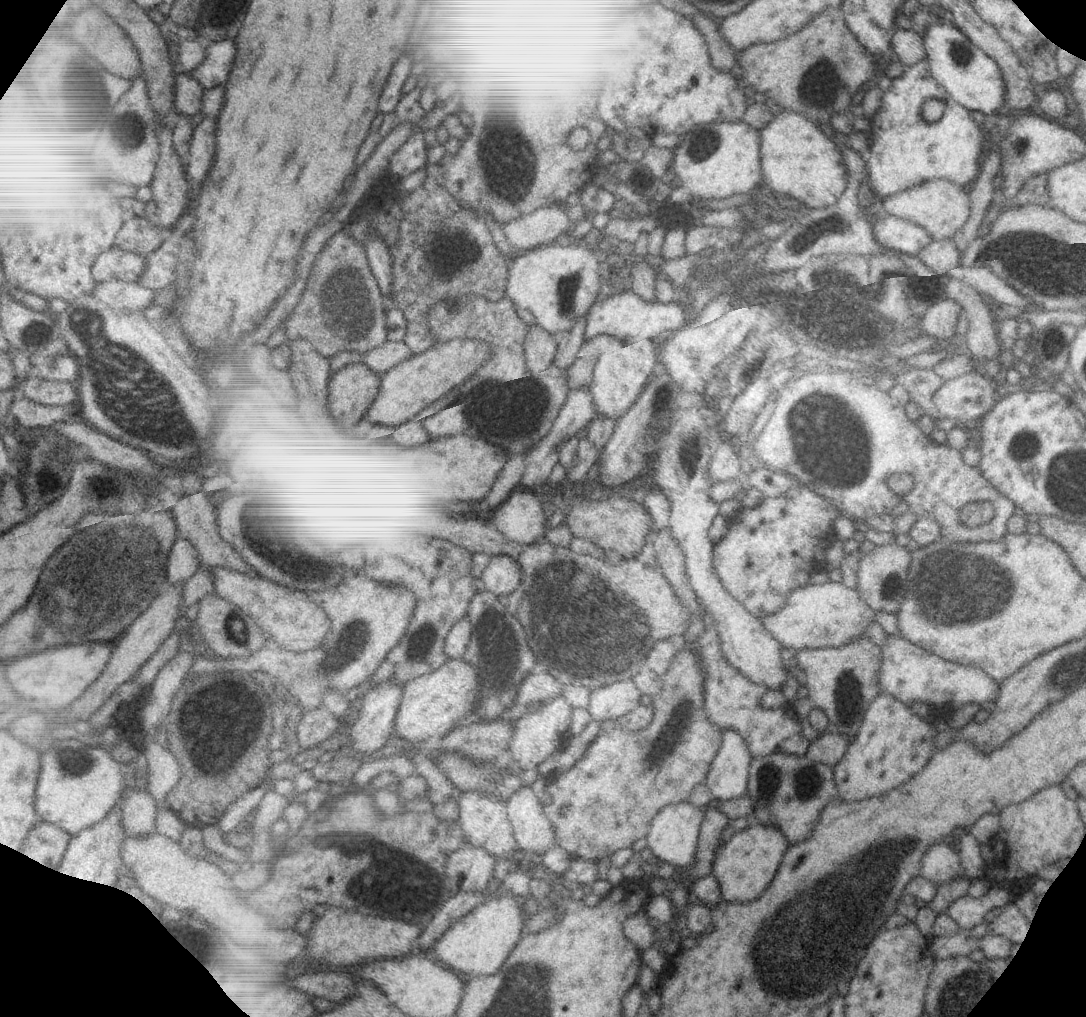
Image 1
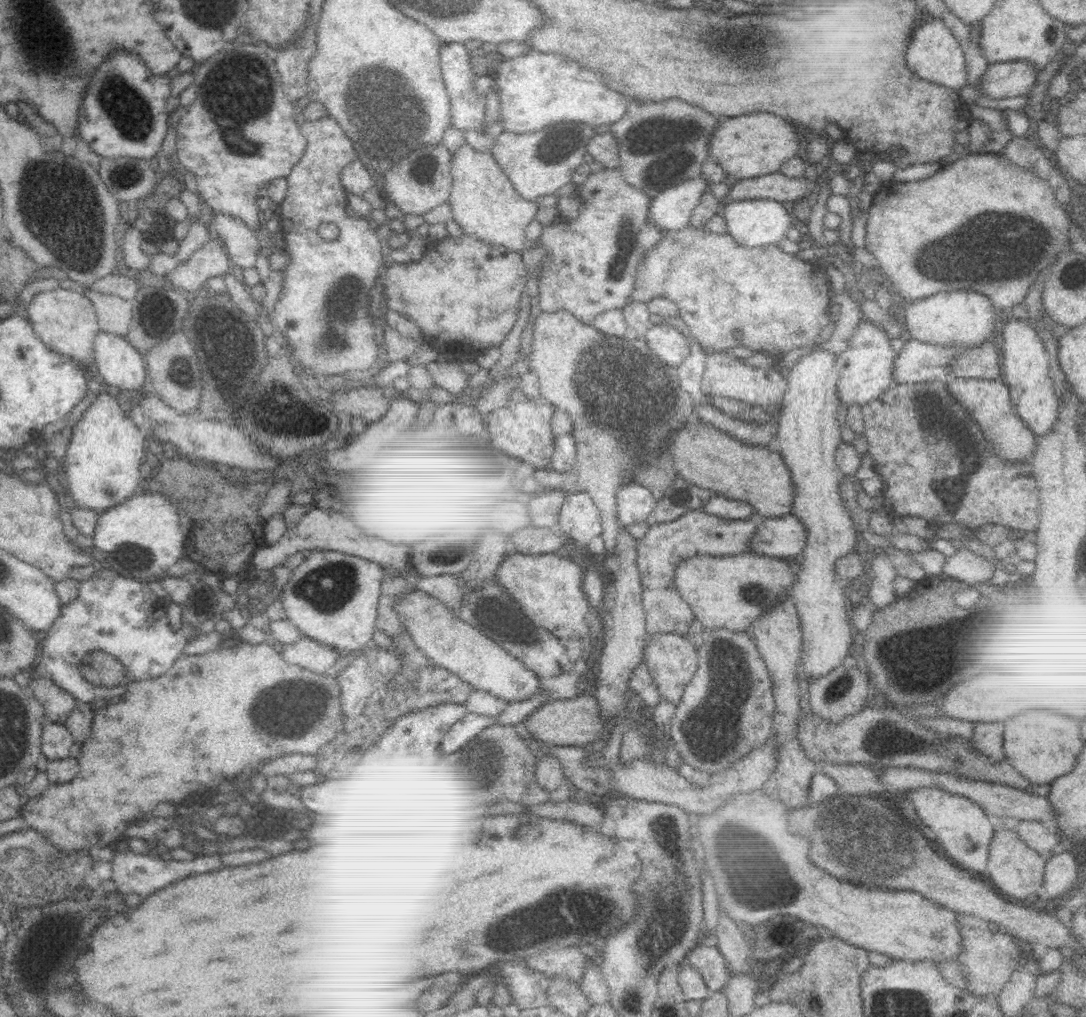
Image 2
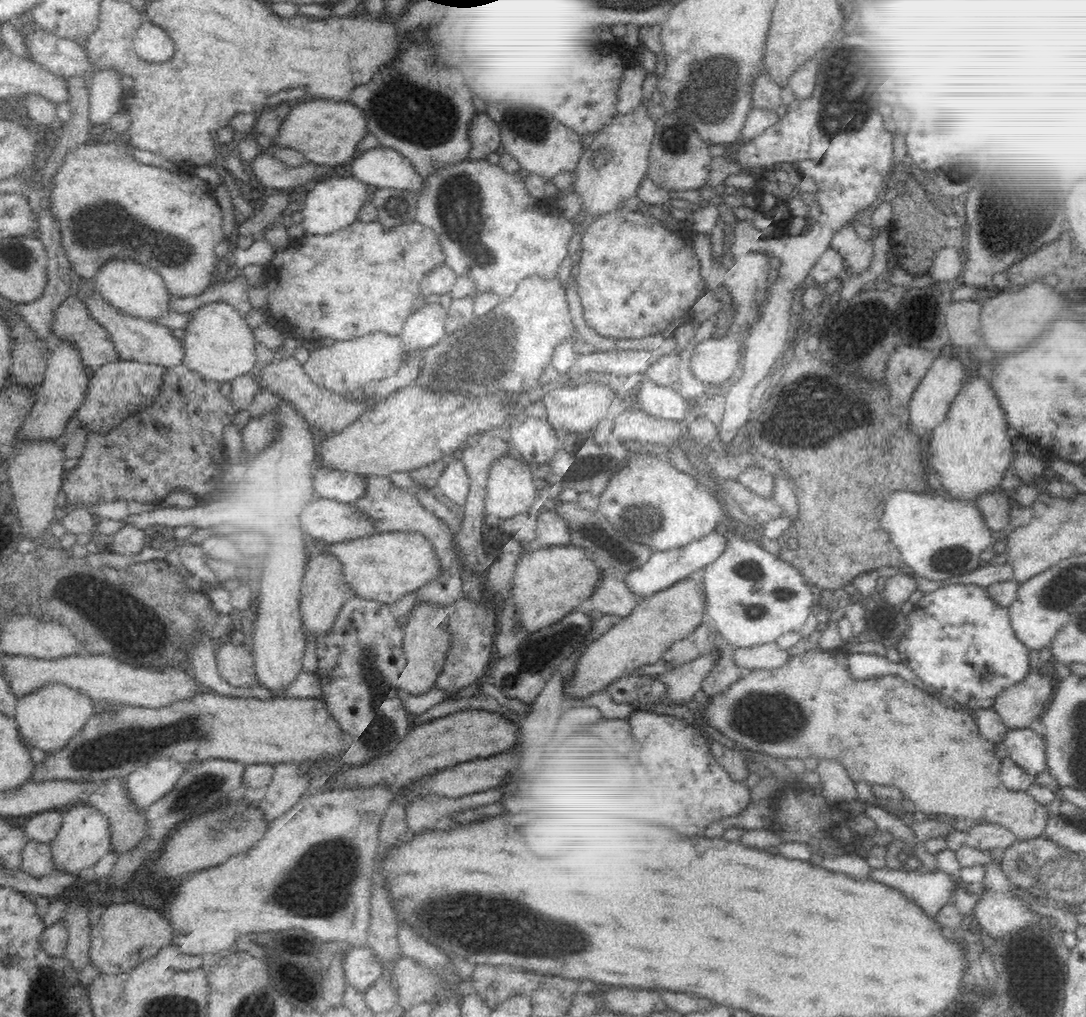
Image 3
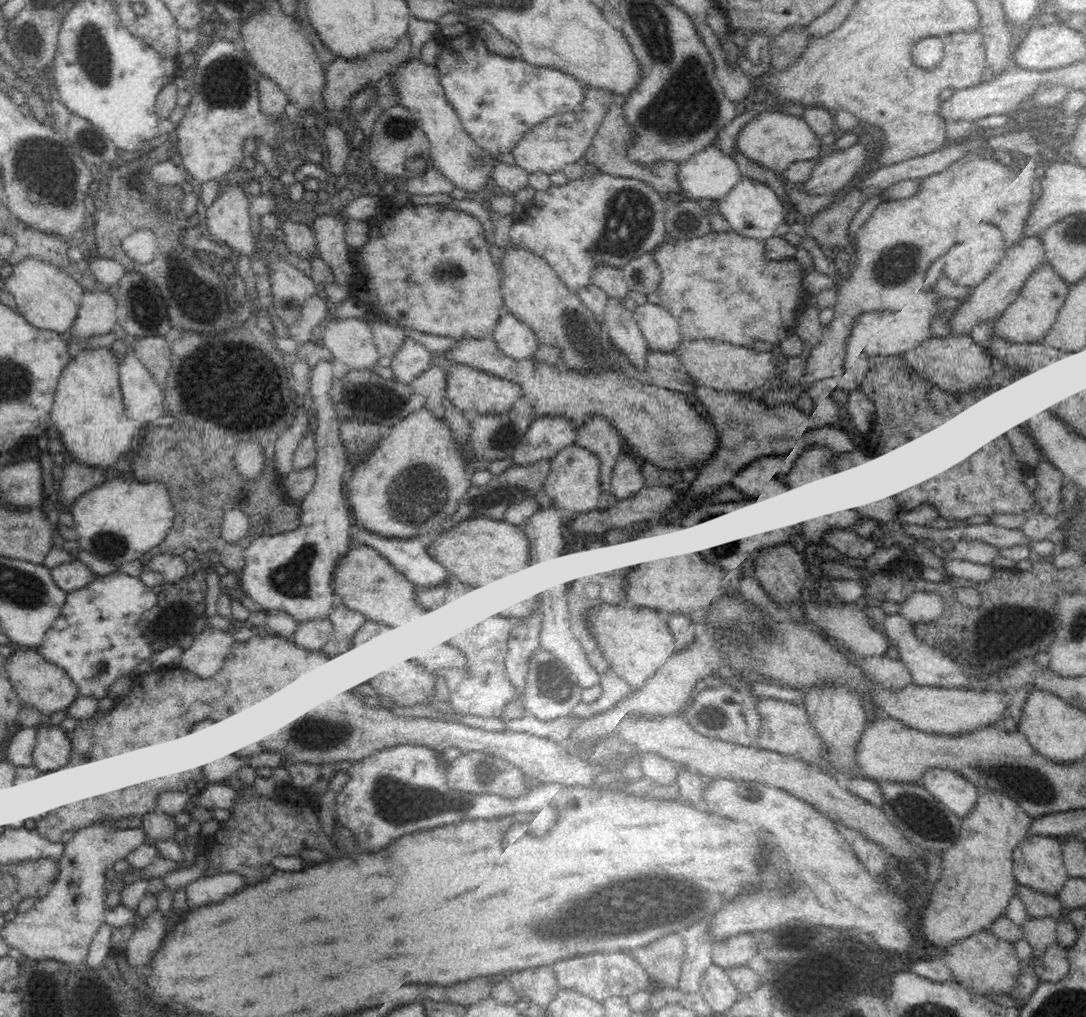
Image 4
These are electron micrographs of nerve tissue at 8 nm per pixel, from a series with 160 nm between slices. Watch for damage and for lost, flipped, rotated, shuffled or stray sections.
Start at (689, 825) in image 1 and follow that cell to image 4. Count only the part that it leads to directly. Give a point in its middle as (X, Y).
(754, 210)

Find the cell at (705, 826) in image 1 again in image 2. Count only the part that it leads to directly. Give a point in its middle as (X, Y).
(777, 187)

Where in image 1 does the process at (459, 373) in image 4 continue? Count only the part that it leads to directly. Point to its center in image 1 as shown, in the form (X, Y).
(619, 524)

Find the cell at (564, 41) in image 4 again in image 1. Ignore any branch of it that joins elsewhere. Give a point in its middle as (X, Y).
(1047, 679)

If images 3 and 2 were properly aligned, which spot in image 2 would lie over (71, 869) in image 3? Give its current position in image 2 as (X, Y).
(1022, 879)

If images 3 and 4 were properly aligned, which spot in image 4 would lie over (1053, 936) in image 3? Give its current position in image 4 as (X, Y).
(22, 955)

